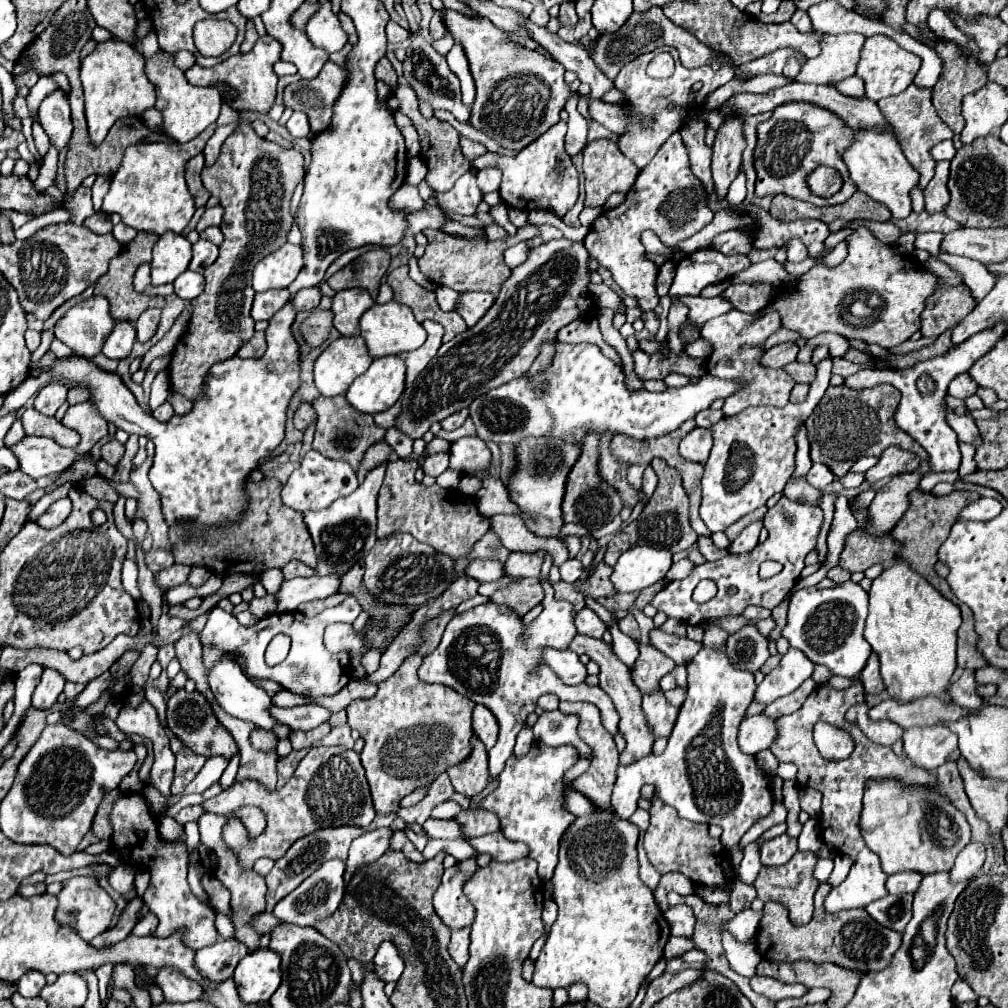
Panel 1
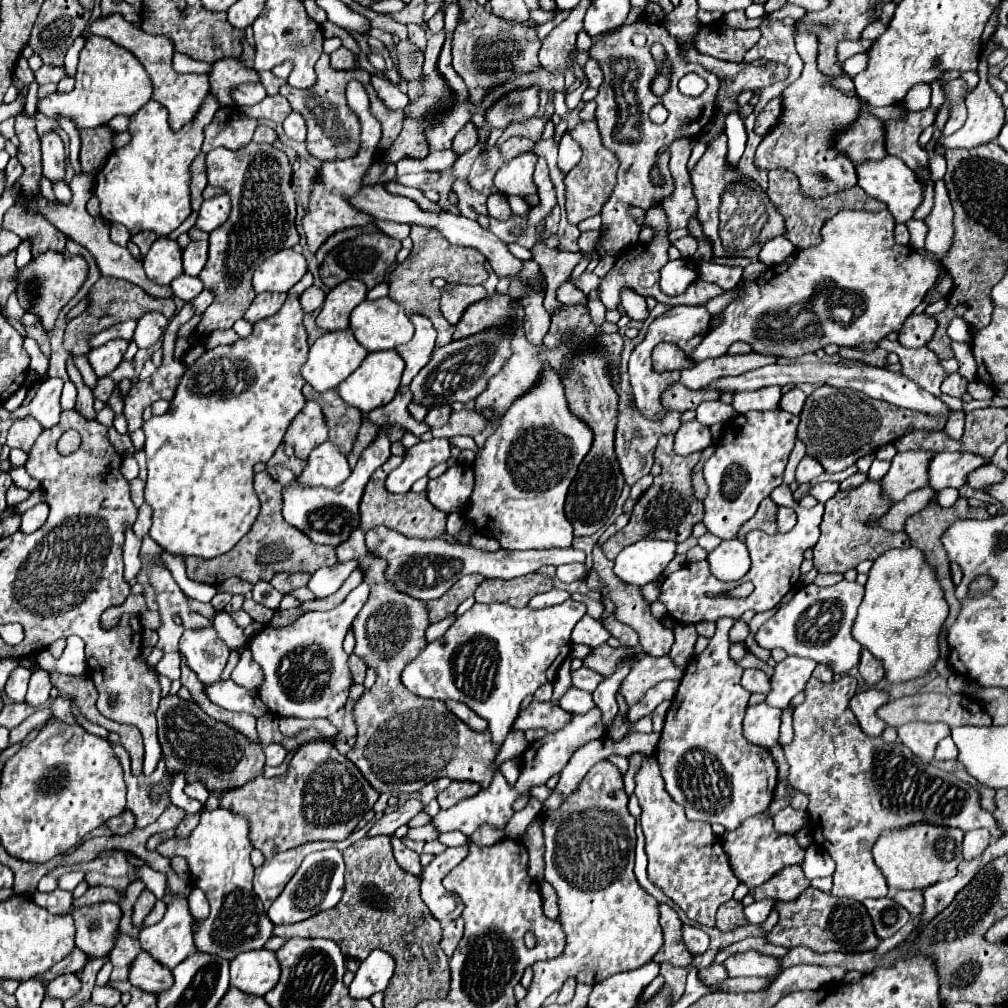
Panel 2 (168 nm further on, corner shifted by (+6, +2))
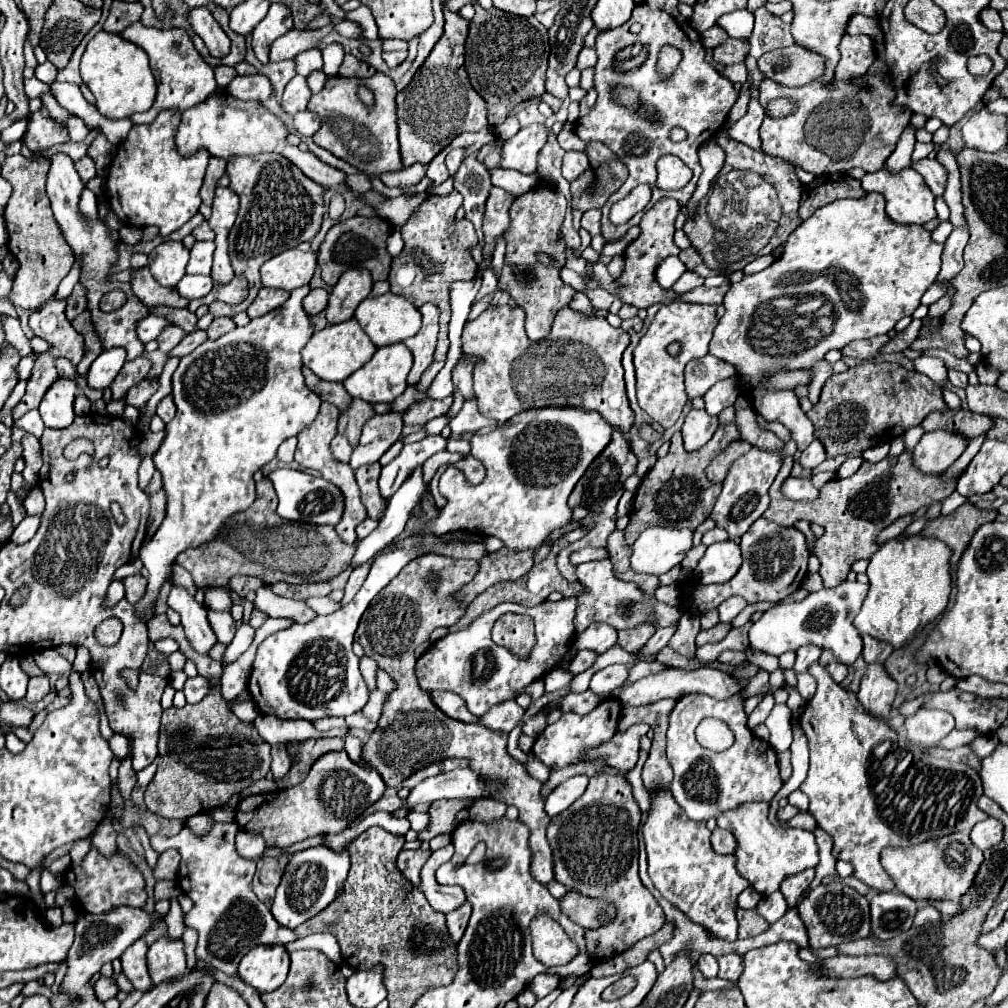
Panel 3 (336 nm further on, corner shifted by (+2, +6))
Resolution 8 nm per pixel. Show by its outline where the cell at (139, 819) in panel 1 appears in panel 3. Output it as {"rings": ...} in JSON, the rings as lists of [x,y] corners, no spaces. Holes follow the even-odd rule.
{"rings":[[[162,937],[150,945],[146,959],[152,985],[170,983],[186,975],[186,955],[182,941],[170,941],[168,937]]]}

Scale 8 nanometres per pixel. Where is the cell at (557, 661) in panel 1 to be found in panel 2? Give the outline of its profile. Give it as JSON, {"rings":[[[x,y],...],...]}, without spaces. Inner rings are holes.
{"rings":[[[580,667],[576,671],[570,671],[570,675],[572,675],[572,685],[574,687],[584,689],[584,691],[590,691],[590,693],[596,689],[598,681],[604,679],[600,673],[596,673],[596,671],[588,669],[588,667]]]}

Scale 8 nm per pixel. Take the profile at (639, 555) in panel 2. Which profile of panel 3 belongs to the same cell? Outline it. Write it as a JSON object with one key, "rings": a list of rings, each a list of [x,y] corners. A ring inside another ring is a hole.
{"rings":[[[650,527],[632,545],[632,569],[636,573],[662,575],[674,565],[680,565],[690,549],[690,529]]]}

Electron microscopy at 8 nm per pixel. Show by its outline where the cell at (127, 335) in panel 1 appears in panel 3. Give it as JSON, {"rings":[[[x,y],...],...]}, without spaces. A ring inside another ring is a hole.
{"rings":[[[110,349],[106,353],[100,353],[94,359],[94,363],[92,363],[92,367],[90,367],[88,375],[86,375],[88,387],[92,387],[92,389],[110,387],[112,381],[116,379],[116,375],[120,373],[122,365],[126,363],[126,355],[124,353],[126,353],[124,349]]]}

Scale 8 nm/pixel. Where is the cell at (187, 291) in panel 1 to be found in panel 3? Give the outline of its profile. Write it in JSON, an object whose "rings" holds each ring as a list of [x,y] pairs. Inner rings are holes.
{"rings":[[[184,275],[180,283],[176,285],[178,293],[186,299],[198,299],[210,293],[212,289],[212,279],[206,275]]]}

